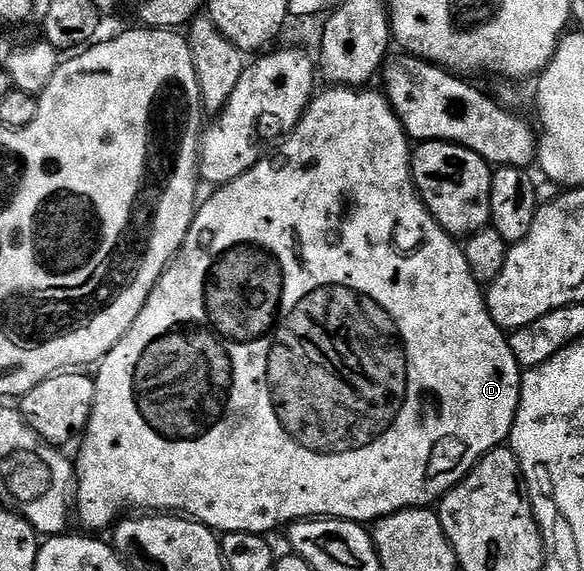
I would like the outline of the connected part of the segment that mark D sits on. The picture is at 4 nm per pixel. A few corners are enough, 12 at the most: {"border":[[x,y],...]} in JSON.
{"border":[[332,85],[100,360],[74,459],[217,533],[427,508],[521,365]]}

